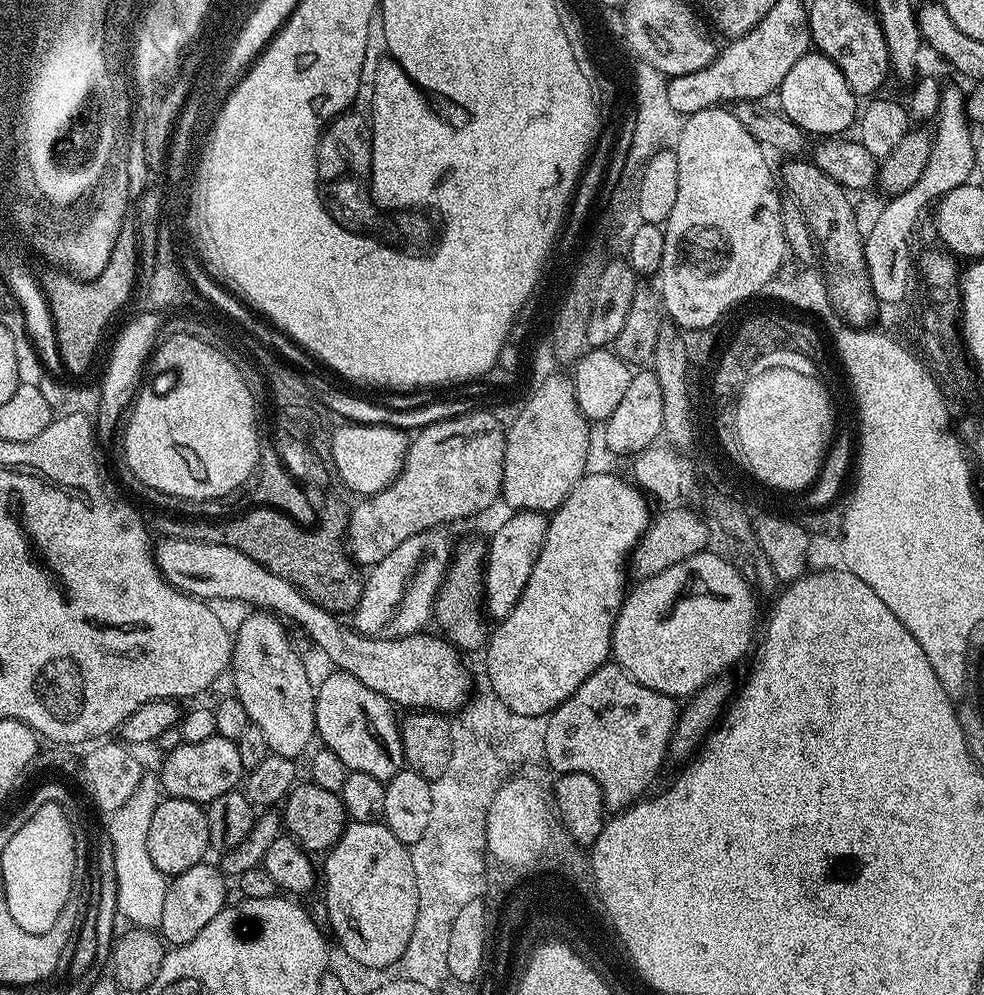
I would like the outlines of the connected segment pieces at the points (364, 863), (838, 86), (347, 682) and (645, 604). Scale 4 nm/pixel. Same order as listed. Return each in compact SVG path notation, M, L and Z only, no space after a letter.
M351 821L344 828L342 838L328 849L323 857L322 888L324 884L324 908L328 911L328 924L336 935L335 943L352 952L355 960L364 960L368 964L388 963L404 948L408 932L412 932L412 923L418 914L416 901L416 875L411 866L409 845L403 844L388 825L383 822L367 824Z
M810 50L798 62L794 62L790 74L782 78L782 86L778 89L780 96L779 111L792 123L796 123L802 131L816 138L836 138L858 120L858 97L846 86L846 78L842 78L842 70L834 66L828 56Z
M332 670L315 694L316 736L324 739L323 747L342 758L349 772L370 774L385 782L401 772L405 763L398 716L392 713L393 705L386 697L358 682L349 672L339 670Z
M705 550L670 566L670 570L662 570L662 574L654 574L654 578L646 578L635 585L637 588L627 593L624 604L618 610L614 630L612 631L612 655L611 659L619 664L629 676L632 676L642 686L650 690L658 690L662 694L673 698L691 698L707 684L713 683L717 679L719 672L727 670L731 664L736 664L748 652L748 647L752 644L752 631L756 628L756 600L752 597L752 588L748 585L748 580L731 564L728 560L723 560L720 556L715 556L712 550Z

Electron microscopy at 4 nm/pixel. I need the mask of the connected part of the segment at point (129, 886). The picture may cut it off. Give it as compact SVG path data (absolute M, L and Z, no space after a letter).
M141 775L138 790L130 794L126 806L114 810L107 817L108 840L112 843L112 868L116 882L116 907L119 915L129 921L129 925L138 928L159 929L162 922L162 902L166 898L169 881L154 866L154 858L150 858L148 831L150 821L154 819L154 810L158 810L162 799L159 775Z

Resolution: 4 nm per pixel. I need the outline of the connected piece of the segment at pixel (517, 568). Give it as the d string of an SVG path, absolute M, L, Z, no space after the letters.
M516 510L511 515L486 544L482 604L487 615L491 619L493 616L496 622L505 620L510 610L514 610L518 598L522 598L522 590L526 590L526 582L530 582L530 570L534 570L534 562L538 562L538 554L542 554L548 533L549 517L543 512Z

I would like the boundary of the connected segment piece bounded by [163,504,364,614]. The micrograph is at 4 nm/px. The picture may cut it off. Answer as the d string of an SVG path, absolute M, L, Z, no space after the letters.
M340 504L326 505L324 512L322 508L322 519L318 524L318 527L323 530L324 536L304 536L308 528L297 524L295 520L284 515L283 512L279 512L277 516L272 516L272 513L275 511L273 508L263 506L254 508L253 512L246 513L247 511L245 511L235 518L228 518L223 522L213 522L207 518L187 518L188 520L168 518L172 520L165 522L163 535L177 540L201 540L211 544L225 544L234 550L242 550L242 554L246 554L246 558L254 558L254 562L266 566L266 570L286 578L286 582L290 582L295 588L305 592L316 604L321 604L327 612L335 612L337 614L351 613L360 601L364 580L361 574L359 576L356 573L358 571L357 565L352 557L349 556L346 547L349 509L347 507L344 509Z

